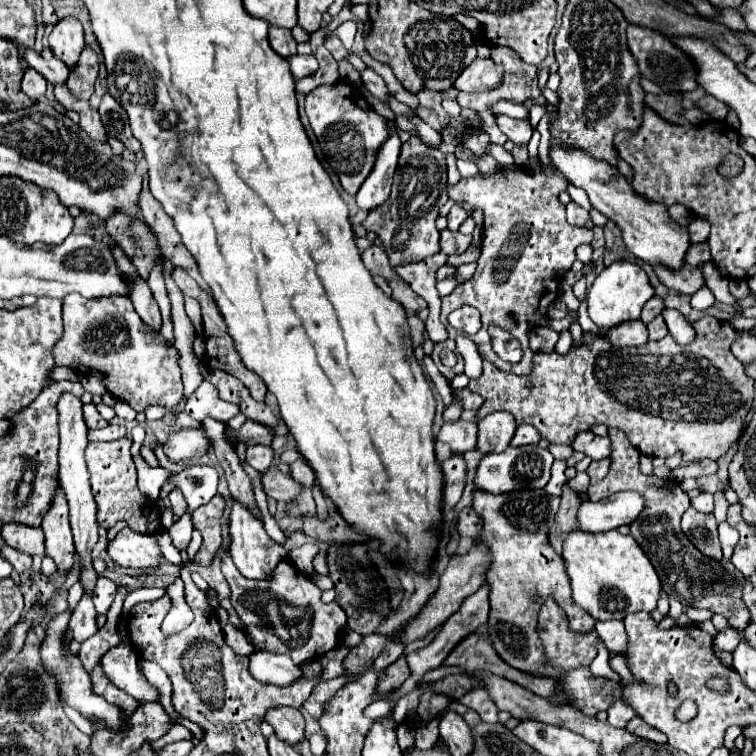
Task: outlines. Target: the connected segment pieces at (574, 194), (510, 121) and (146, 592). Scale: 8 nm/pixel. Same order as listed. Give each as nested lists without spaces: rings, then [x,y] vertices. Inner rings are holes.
[[[569,184],[569,188],[567,188],[567,192],[569,192],[569,196],[571,196],[571,200],[573,202],[577,202],[581,208],[585,208],[585,210],[591,210],[593,206],[591,202],[587,200],[587,194],[583,192],[583,190],[579,190],[579,188],[575,188],[573,184]]]
[[[497,114],[495,122],[497,122],[499,130],[503,134],[507,134],[507,138],[513,140],[515,144],[527,144],[531,140],[533,128],[531,128],[531,124],[529,124],[527,118],[525,120],[517,120],[517,118],[509,118],[509,116]]]
[[[143,587],[130,593],[124,600],[122,607],[122,616],[128,617],[132,607],[142,601],[156,600],[164,594],[162,588],[157,587]]]

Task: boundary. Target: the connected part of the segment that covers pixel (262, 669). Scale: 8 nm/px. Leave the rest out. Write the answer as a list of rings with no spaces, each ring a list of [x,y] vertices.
[[[253,652],[249,656],[249,672],[259,682],[287,686],[301,678],[301,668],[291,664],[287,654],[273,654],[273,652]]]

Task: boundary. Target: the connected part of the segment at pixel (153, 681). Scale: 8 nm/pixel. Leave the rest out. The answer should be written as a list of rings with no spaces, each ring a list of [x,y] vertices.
[[[143,660],[143,672],[145,672],[147,682],[161,692],[161,702],[163,702],[163,706],[167,706],[167,710],[169,710],[171,714],[175,714],[171,700],[167,700],[167,696],[171,696],[171,690],[173,690],[173,688],[171,688],[171,682],[169,682],[169,676],[167,676],[157,664],[147,662],[147,660]]]

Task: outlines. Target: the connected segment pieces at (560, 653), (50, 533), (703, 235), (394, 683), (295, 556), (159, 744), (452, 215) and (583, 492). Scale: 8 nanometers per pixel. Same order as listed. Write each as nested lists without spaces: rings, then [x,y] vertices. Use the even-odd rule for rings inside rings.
[[[551,596],[541,606],[537,634],[539,634],[543,650],[545,650],[545,664],[549,664],[553,668],[561,668],[565,672],[589,666],[593,662],[593,658],[597,656],[597,644],[601,642],[601,638],[595,630],[591,630],[591,632],[573,632],[569,628],[569,618],[565,616],[565,612],[559,608],[555,598],[551,598]]]
[[[57,492],[53,504],[51,504],[51,512],[47,512],[47,516],[43,518],[43,532],[45,532],[45,554],[51,556],[57,564],[57,568],[61,572],[69,572],[73,568],[75,562],[75,544],[73,544],[73,536],[71,536],[71,528],[67,524],[67,500],[63,496],[63,492]]]
[[[693,218],[693,222],[687,228],[691,242],[703,242],[703,240],[707,240],[709,238],[709,228],[711,228],[711,224],[709,224],[707,218]]]
[[[401,656],[395,664],[391,664],[391,666],[379,676],[377,692],[379,692],[379,694],[387,694],[387,692],[399,688],[399,686],[405,682],[407,676],[409,676],[409,668],[407,668],[405,658]]]
[[[313,542],[313,544],[303,544],[301,548],[293,548],[291,550],[291,562],[297,566],[297,568],[305,568],[307,574],[313,574],[313,556],[319,552],[319,544]]]
[[[175,725],[167,734],[163,735],[159,740],[151,742],[154,750],[161,750],[165,745],[176,742],[178,740],[191,740],[193,734],[183,725]]]
[[[457,204],[451,208],[451,212],[447,214],[447,228],[451,230],[451,232],[455,232],[455,230],[459,230],[459,226],[463,224],[463,220],[469,216],[469,212],[465,210],[465,208],[459,208]]]
[[[577,472],[576,476],[569,480],[567,484],[583,500],[588,499],[587,488],[589,487],[589,476],[586,472]]]

